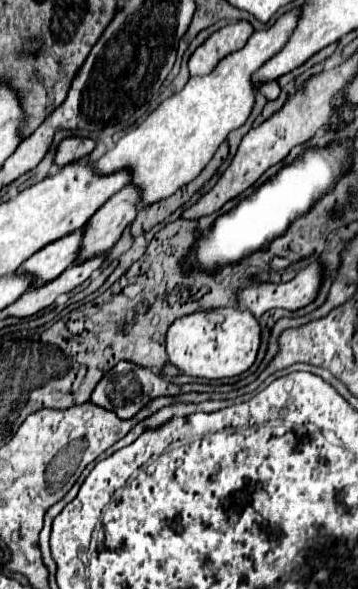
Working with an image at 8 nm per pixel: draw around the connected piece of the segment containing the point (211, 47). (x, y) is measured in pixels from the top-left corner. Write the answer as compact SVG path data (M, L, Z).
M237 21L215 31L189 59L189 73L191 75L207 75L215 69L215 65L227 57L229 53L241 49L247 39L251 37L253 27L247 21Z

